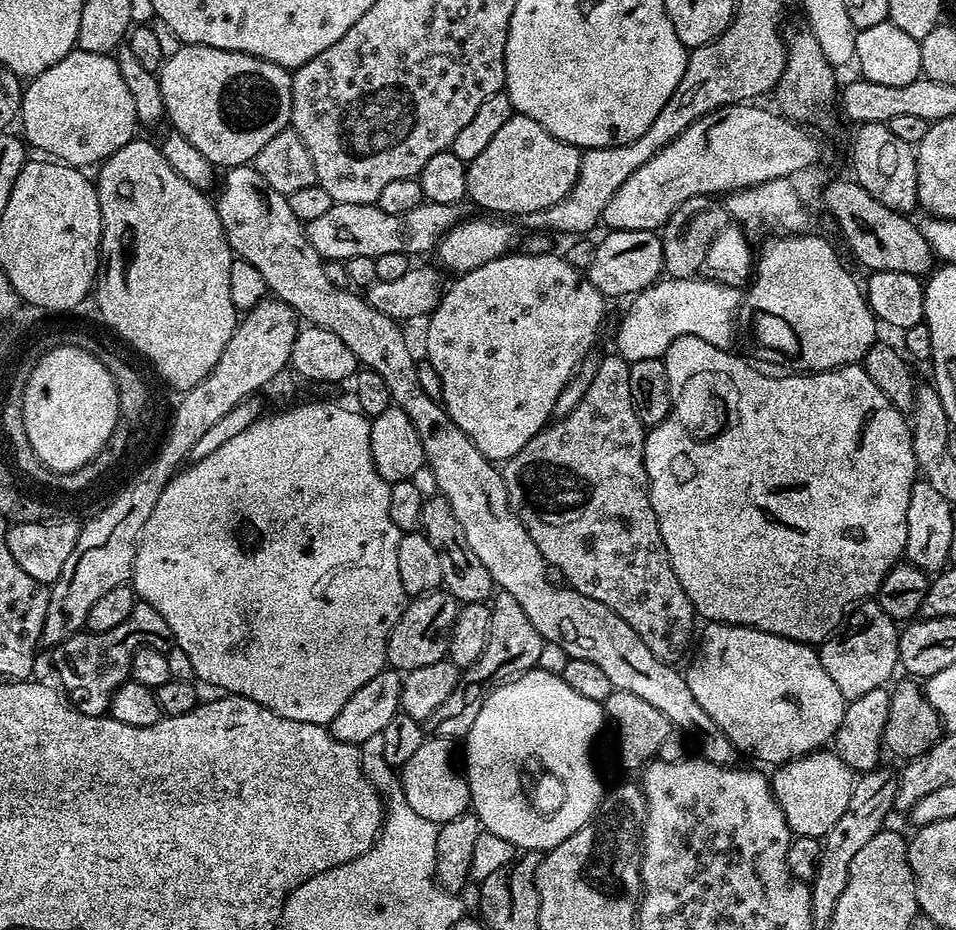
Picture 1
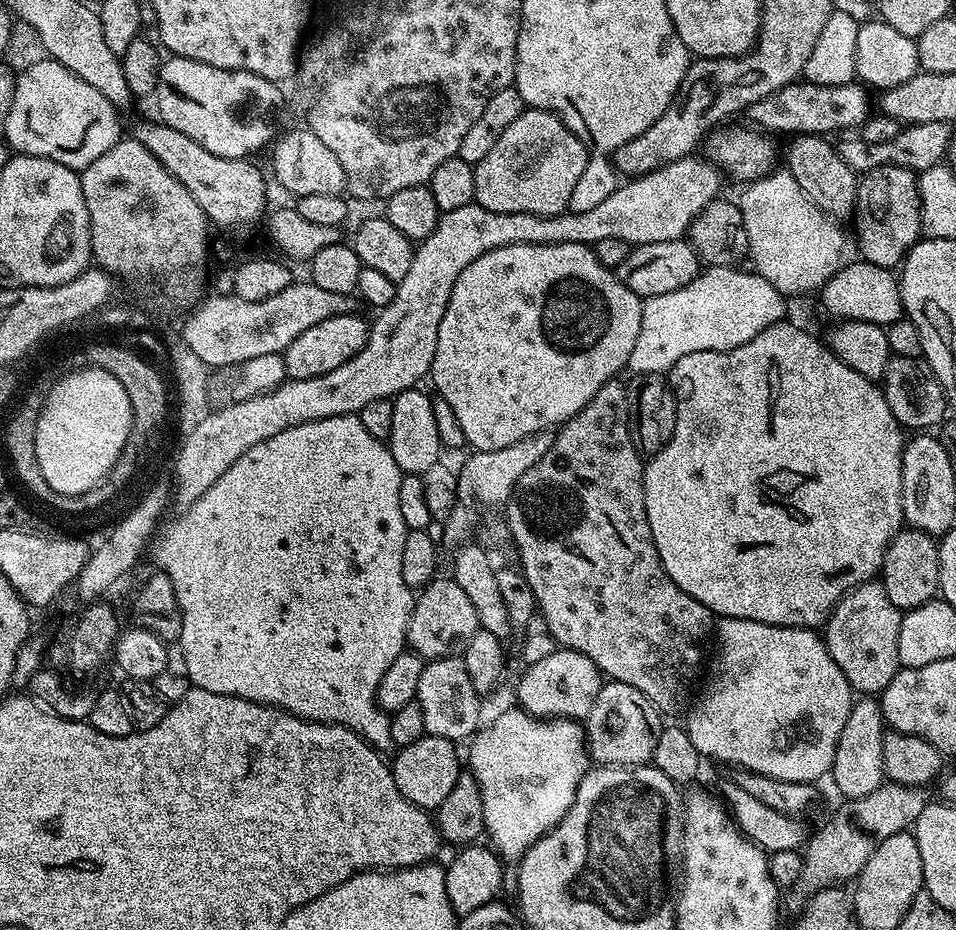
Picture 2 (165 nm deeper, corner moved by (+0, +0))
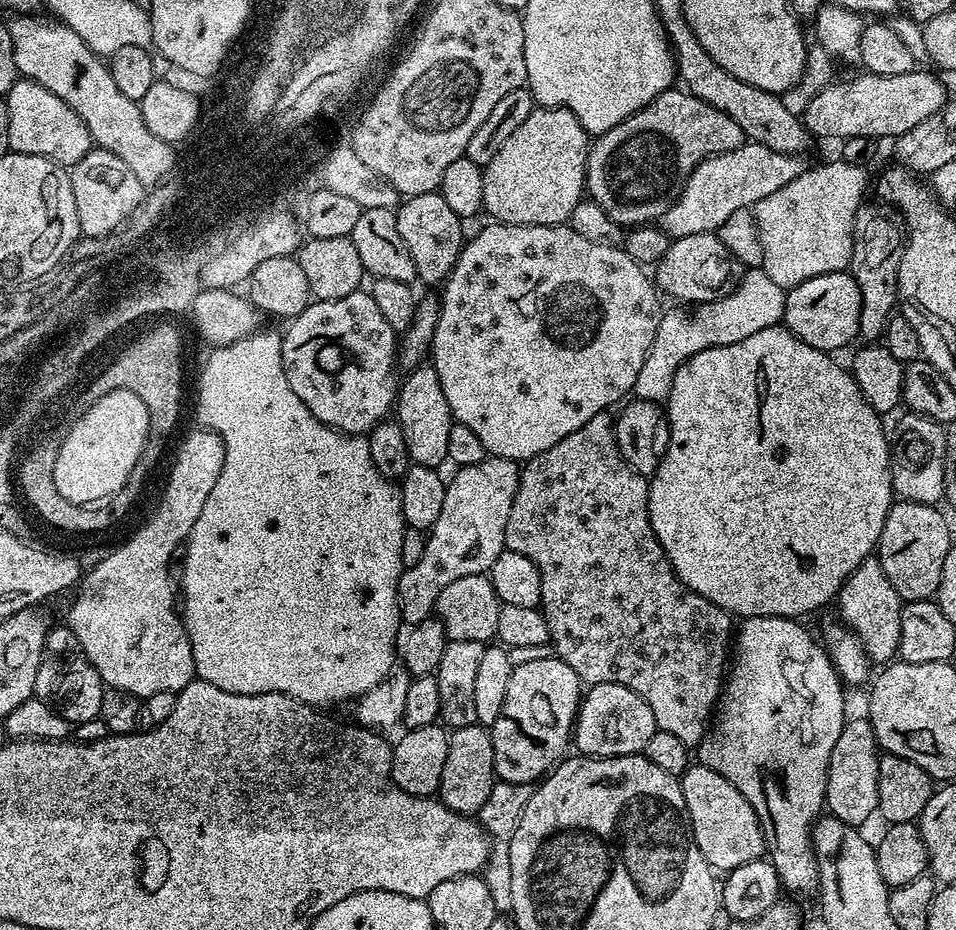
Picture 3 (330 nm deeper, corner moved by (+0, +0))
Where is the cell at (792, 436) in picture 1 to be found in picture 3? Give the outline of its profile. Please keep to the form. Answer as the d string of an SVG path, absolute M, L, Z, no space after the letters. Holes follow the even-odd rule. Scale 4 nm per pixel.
M777 326L766 330L758 330L758 334L750 334L750 338L742 338L738 342L730 342L729 344L719 344L694 354L694 358L690 358L686 362L682 362L682 366L678 366L678 370L672 379L670 394L666 401L670 442L666 446L666 454L662 458L658 470L652 473L650 477L648 486L648 517L652 523L654 534L670 562L670 566L676 571L676 577L694 594L702 594L702 598L714 602L714 606L718 606L733 617L786 616L789 618L805 618L804 616L810 615L811 612L816 612L819 608L826 607L831 600L833 603L839 597L840 588L846 582L846 578L850 578L850 574L854 574L854 570L858 570L860 563L869 559L877 551L880 535L882 534L882 526L886 526L888 512L894 503L890 436L889 433L888 436L884 433L884 424L880 421L883 420L881 413L874 411L870 406L870 402L866 402L866 398L862 394L860 387L856 385L856 380L853 378L851 371L845 365L843 368L836 359L835 355L818 350L814 346L806 346L806 342L802 342L802 338L795 336L789 328Z

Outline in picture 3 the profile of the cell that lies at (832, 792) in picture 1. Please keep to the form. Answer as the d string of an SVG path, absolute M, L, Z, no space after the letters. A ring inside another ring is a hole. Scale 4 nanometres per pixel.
M696 762L684 771L679 782L682 798L686 798L694 842L698 850L702 850L702 858L706 858L708 865L717 873L727 874L765 855L764 832L750 802L746 802L740 791L722 778L722 774Z

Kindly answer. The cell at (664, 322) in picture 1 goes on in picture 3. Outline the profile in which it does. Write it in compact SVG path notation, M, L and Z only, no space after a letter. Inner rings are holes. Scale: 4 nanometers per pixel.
M759 267L747 269L740 285L720 300L684 310L688 312L665 311L658 322L654 342L646 354L646 362L642 362L642 370L638 370L638 378L632 387L635 399L667 401L672 379L682 362L707 348L738 342L742 338L750 338L750 334L758 334L758 330L777 327L784 319L785 310L785 288L773 282L770 274Z

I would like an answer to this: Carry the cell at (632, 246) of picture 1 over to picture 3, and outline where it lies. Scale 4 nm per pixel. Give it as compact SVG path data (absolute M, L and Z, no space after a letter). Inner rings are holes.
M717 233L690 234L675 237L669 243L666 254L662 254L660 261L654 265L654 283L665 297L673 296L676 300L685 300L688 303L685 305L695 306L720 300L726 294L733 292L740 285L745 271L744 265L738 262L738 258L734 258L730 250L722 246Z

